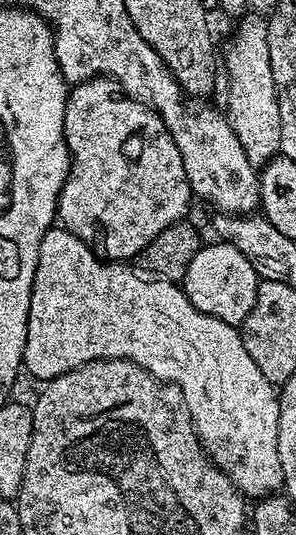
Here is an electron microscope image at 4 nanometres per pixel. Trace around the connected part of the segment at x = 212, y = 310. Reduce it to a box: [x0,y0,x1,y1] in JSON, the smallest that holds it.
[181,241,259,325]

